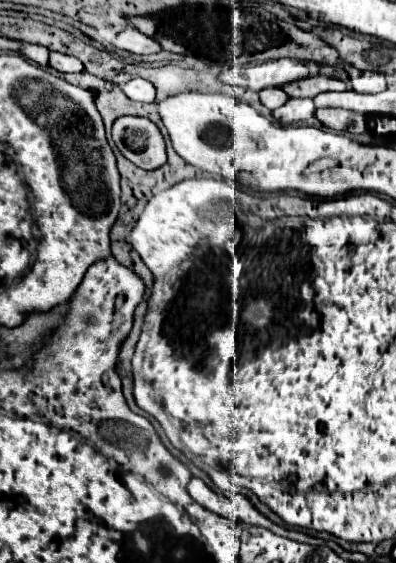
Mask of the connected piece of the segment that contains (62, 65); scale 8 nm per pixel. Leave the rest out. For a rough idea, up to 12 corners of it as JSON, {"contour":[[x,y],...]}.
{"contour":[[50,53],[50,67],[60,73],[82,73],[80,59]]}

